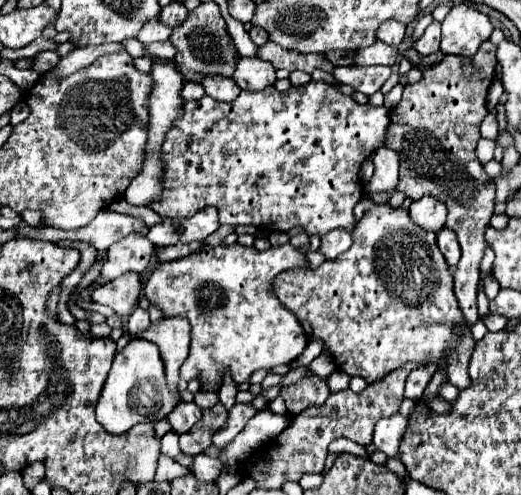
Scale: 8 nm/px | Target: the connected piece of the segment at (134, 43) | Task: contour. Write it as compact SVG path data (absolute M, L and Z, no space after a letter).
M129 39L129 41L125 41L123 47L125 47L125 51L127 51L133 59L137 59L137 57L149 57L151 61L161 61L161 63L173 63L173 65L175 65L175 61L165 61L165 59L159 59L159 57L147 55L147 51L143 49L143 43L137 41L137 39Z

